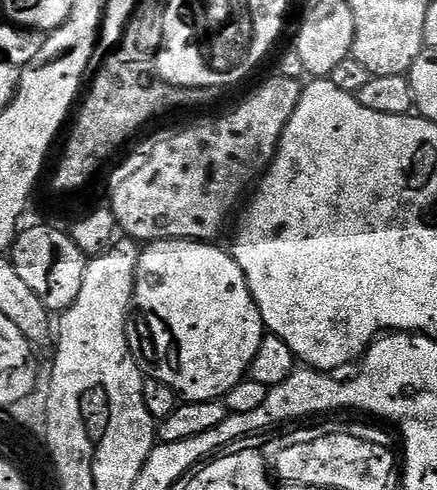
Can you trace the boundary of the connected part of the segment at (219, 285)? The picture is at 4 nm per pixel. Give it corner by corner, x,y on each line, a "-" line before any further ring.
159,239
141,250
136,270
134,307
144,314
144,331
156,348
152,351
151,378
170,385
183,402
223,399
234,385
242,382
248,367
262,345
266,328
258,305
246,285
242,269
231,254
212,241
195,239

